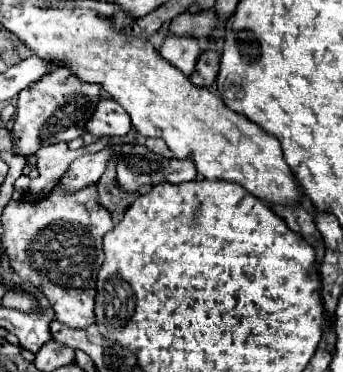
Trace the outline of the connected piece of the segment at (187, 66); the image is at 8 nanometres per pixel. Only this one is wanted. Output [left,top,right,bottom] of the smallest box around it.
[159,38,201,76]

